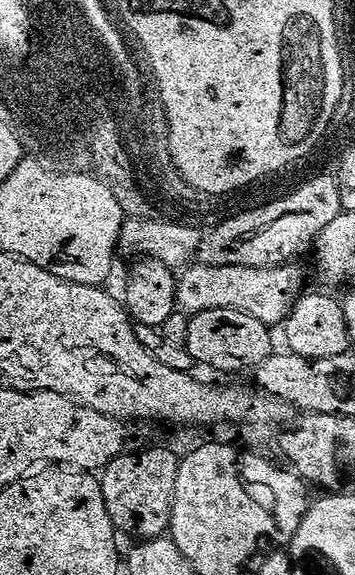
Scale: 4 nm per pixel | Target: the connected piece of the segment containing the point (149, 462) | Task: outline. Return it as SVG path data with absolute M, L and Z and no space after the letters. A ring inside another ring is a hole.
M167 447L131 450L113 457L98 472L101 497L105 497L105 509L109 509L116 532L128 531L139 539L154 539L162 536L171 525L173 485L177 481L180 456L174 455Z

